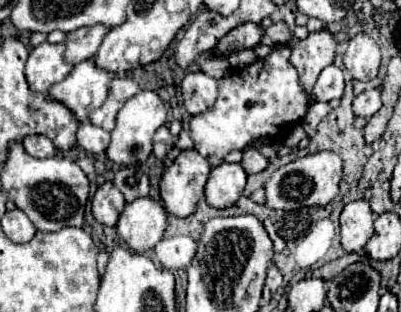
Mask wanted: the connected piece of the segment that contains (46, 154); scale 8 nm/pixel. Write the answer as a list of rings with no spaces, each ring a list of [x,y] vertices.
[[[27,136],[23,140],[23,146],[25,146],[27,154],[31,154],[35,158],[53,158],[59,154],[53,140],[45,138],[45,136]]]

